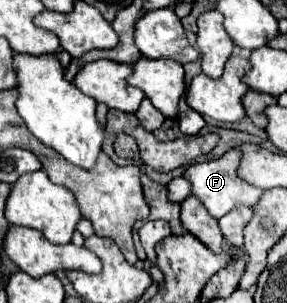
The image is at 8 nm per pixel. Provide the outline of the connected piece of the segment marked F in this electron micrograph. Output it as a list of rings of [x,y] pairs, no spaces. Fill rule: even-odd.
[[[236,146],[236,148],[230,148],[224,156],[220,158],[214,158],[214,160],[208,160],[208,162],[198,162],[198,164],[192,164],[184,176],[190,180],[192,184],[192,194],[196,198],[200,198],[200,202],[206,206],[206,210],[210,212],[212,218],[222,218],[224,214],[228,214],[232,208],[236,206],[248,206],[248,208],[254,208],[258,198],[262,196],[262,190],[258,190],[256,186],[250,186],[248,182],[244,182],[242,178],[238,178],[238,164],[240,164],[240,158],[242,158],[242,150]]]

